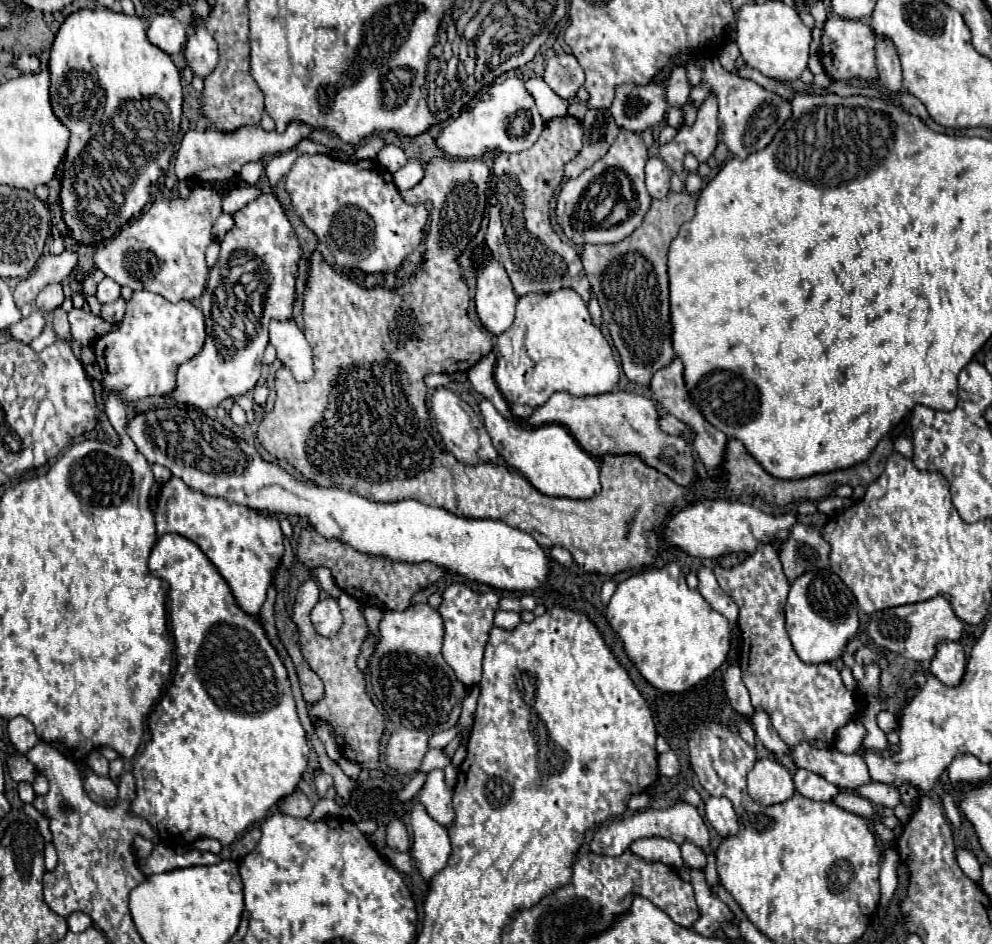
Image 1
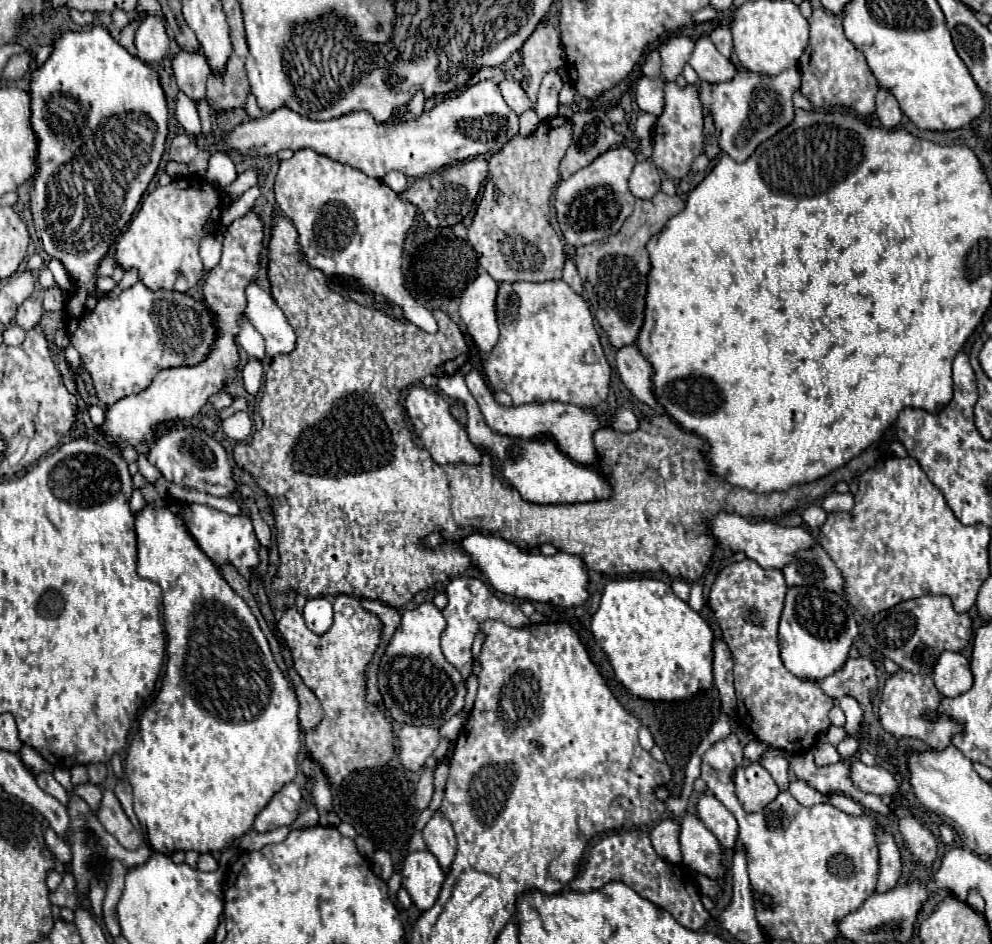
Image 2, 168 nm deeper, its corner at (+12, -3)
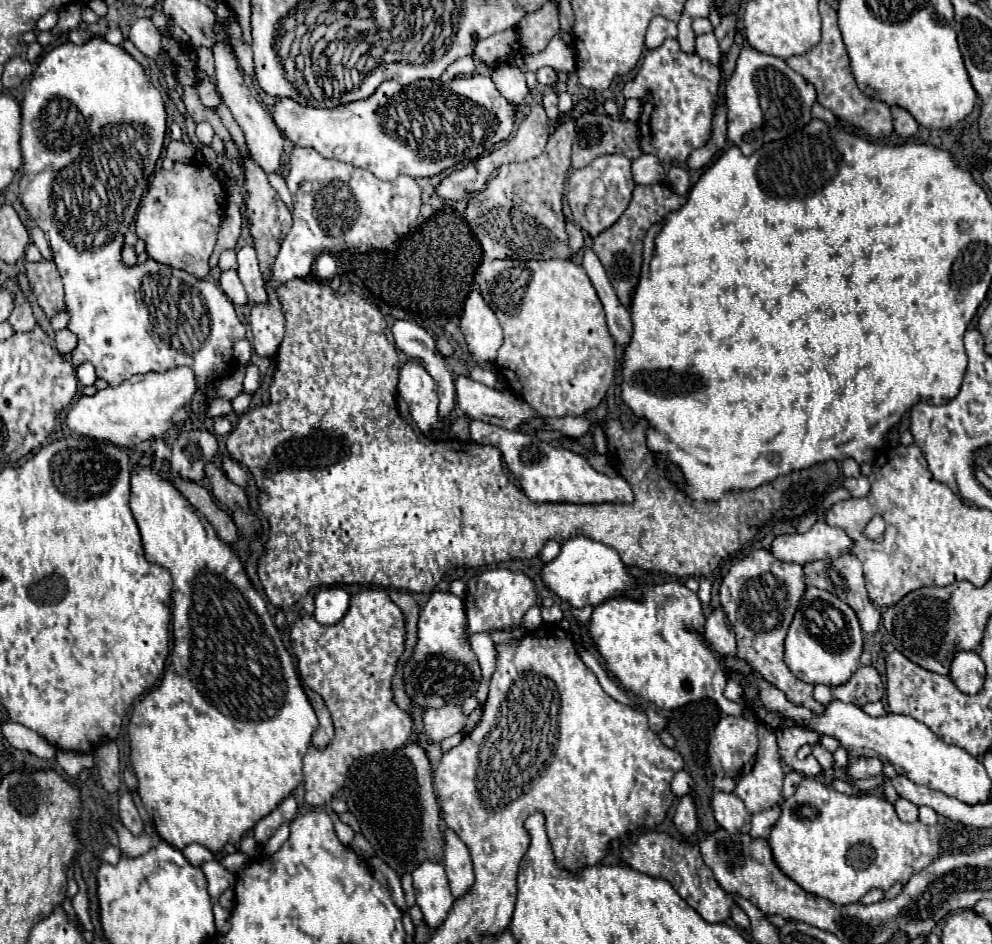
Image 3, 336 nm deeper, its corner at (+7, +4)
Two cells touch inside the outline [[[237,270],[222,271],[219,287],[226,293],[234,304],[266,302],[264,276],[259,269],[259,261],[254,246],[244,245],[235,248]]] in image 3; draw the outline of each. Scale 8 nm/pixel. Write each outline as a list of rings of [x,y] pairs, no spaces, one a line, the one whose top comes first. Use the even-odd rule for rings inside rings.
[[[244,245],[235,248],[238,278],[244,285],[248,300],[251,303],[266,302],[267,294],[264,290],[264,276],[259,269],[259,261],[254,246]]]
[[[229,269],[228,271],[222,271],[219,279],[219,287],[222,288],[222,291],[226,293],[226,296],[234,304],[245,305],[249,303],[244,285],[242,285],[242,281],[238,278],[237,270]]]

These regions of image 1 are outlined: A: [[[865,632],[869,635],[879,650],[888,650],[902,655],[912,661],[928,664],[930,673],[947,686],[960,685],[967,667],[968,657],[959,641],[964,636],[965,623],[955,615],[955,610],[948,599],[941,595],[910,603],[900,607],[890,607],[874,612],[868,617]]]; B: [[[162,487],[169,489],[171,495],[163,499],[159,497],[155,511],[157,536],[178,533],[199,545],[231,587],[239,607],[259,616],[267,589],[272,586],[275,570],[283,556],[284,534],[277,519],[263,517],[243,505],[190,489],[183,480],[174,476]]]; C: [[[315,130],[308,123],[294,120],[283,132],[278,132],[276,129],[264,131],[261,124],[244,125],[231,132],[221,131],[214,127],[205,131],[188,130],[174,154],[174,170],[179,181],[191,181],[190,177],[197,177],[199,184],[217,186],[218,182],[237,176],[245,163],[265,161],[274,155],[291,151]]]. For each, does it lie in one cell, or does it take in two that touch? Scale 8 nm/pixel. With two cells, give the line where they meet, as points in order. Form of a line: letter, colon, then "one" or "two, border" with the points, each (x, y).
A: two, border (958, 642), (955, 640), (943, 640), (936, 647), (934, 655), (927, 663)
B: one
C: one

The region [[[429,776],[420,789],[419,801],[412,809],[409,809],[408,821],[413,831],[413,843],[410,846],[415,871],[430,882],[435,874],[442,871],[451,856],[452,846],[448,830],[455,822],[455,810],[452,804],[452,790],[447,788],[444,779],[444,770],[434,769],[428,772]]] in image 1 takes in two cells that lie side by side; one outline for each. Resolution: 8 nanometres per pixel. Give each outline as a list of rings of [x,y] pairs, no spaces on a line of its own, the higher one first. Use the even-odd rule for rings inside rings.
[[[434,769],[428,774],[423,788],[420,789],[419,801],[434,821],[449,830],[454,825],[456,816],[452,804],[452,790],[447,788],[444,770]]]
[[[420,801],[409,809],[408,821],[413,828],[410,854],[415,871],[418,870],[421,877],[430,882],[447,865],[451,856],[452,846],[448,830],[428,815]]]

